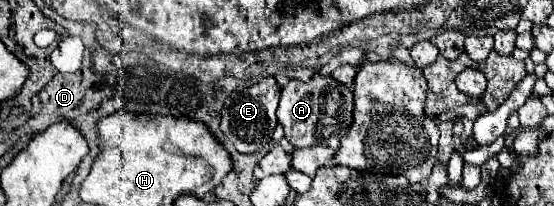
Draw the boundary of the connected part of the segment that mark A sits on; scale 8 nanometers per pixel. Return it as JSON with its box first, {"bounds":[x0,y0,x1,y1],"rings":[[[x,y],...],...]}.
{"bounds":[276,74,354,148],"rings":[[[314,74],[310,82],[290,80],[280,92],[280,104],[276,110],[278,122],[284,126],[284,136],[294,148],[310,148],[310,146],[328,146],[338,148],[340,138],[352,124],[354,110],[354,94],[348,86],[336,82],[332,76]]]}

